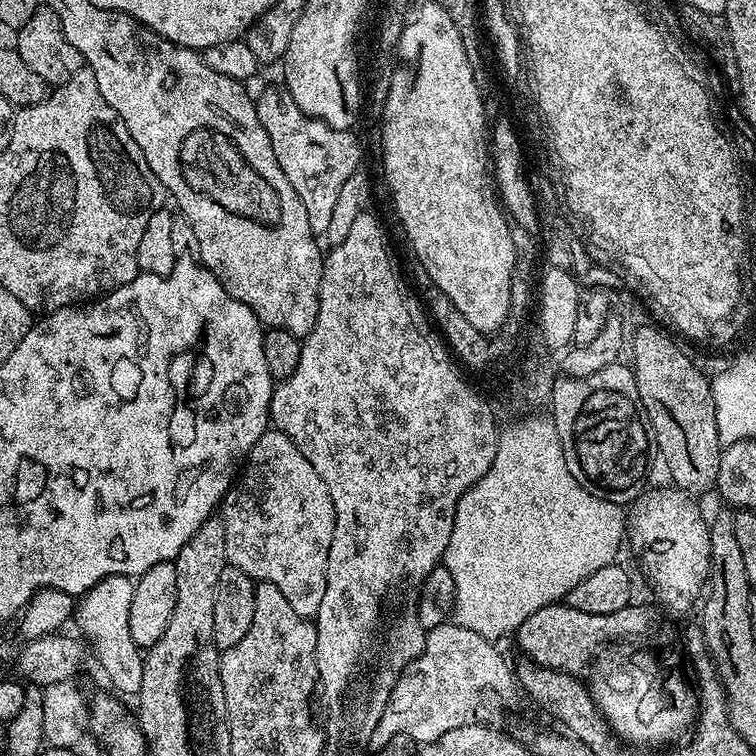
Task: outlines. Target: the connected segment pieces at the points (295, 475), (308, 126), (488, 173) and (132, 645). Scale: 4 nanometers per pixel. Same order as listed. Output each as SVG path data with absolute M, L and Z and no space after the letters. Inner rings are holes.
M269 427L254 442L242 464L238 479L228 489L222 501L222 519L226 530L226 558L231 567L245 572L259 582L265 580L282 590L286 602L298 614L315 617L326 594L326 566L330 558L330 542L334 538L334 502L326 482L318 478L318 470L306 462L306 454L294 446L291 438L279 428Z
M283 86L277 88L264 88L255 97L258 122L262 122L262 130L270 134L270 146L274 146L274 158L278 158L278 166L282 166L282 174L286 174L290 186L294 186L294 194L302 198L302 206L306 206L306 218L310 221L310 230L317 238L323 237L330 226L330 218L334 214L334 205L338 203L338 193L341 192L346 178L354 174L361 167L360 144L356 141L356 132L349 130L334 130L326 126L313 116L307 116L298 110L298 102L290 98L288 89Z
M436 12L436 16L428 16L424 24L416 24L416 28L404 31L404 57L408 69L400 72L400 88L389 87L388 97L382 109L384 115L384 176L388 179L388 192L392 195L392 204L396 207L396 216L404 227L404 236L412 247L415 263L426 268L426 272L433 280L433 285L442 290L454 306L462 312L475 330L485 334L493 334L500 327L504 328L511 306L512 275L515 270L515 248L511 241L512 229L510 220L498 199L497 189L493 183L493 169L490 167L490 128L486 123L484 106L478 86L475 84L475 75L470 66L470 58L466 56L462 37L456 36L457 27L448 24L445 12Z
M107 576L79 597L74 613L74 624L80 627L79 635L86 641L91 655L92 652L96 655L105 678L112 683L111 691L121 697L135 697L142 686L144 656L134 638L130 638L130 601L133 599L133 577Z

